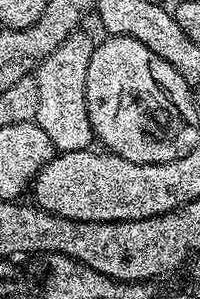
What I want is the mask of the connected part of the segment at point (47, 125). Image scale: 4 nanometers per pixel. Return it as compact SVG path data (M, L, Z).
M77 30L36 67L35 78L38 86L38 110L35 123L50 138L57 153L77 152L93 143L90 114L86 110L86 70L90 70L90 58L94 40Z

